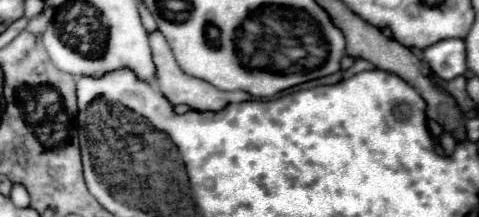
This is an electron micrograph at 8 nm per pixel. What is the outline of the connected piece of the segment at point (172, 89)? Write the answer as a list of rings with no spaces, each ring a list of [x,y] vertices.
[[[152,32],[150,34],[150,48],[152,48],[152,58],[154,58],[154,64],[156,64],[156,70],[158,70],[158,76],[154,80],[154,86],[172,102],[172,104],[186,104],[190,106],[192,110],[198,110],[198,112],[216,112],[216,110],[222,110],[224,106],[232,104],[232,102],[246,102],[250,100],[252,96],[248,92],[242,92],[242,90],[234,90],[234,92],[224,92],[224,90],[218,90],[216,86],[200,80],[200,78],[192,78],[188,74],[184,74],[184,70],[180,70],[166,38],[160,34],[160,32]]]

